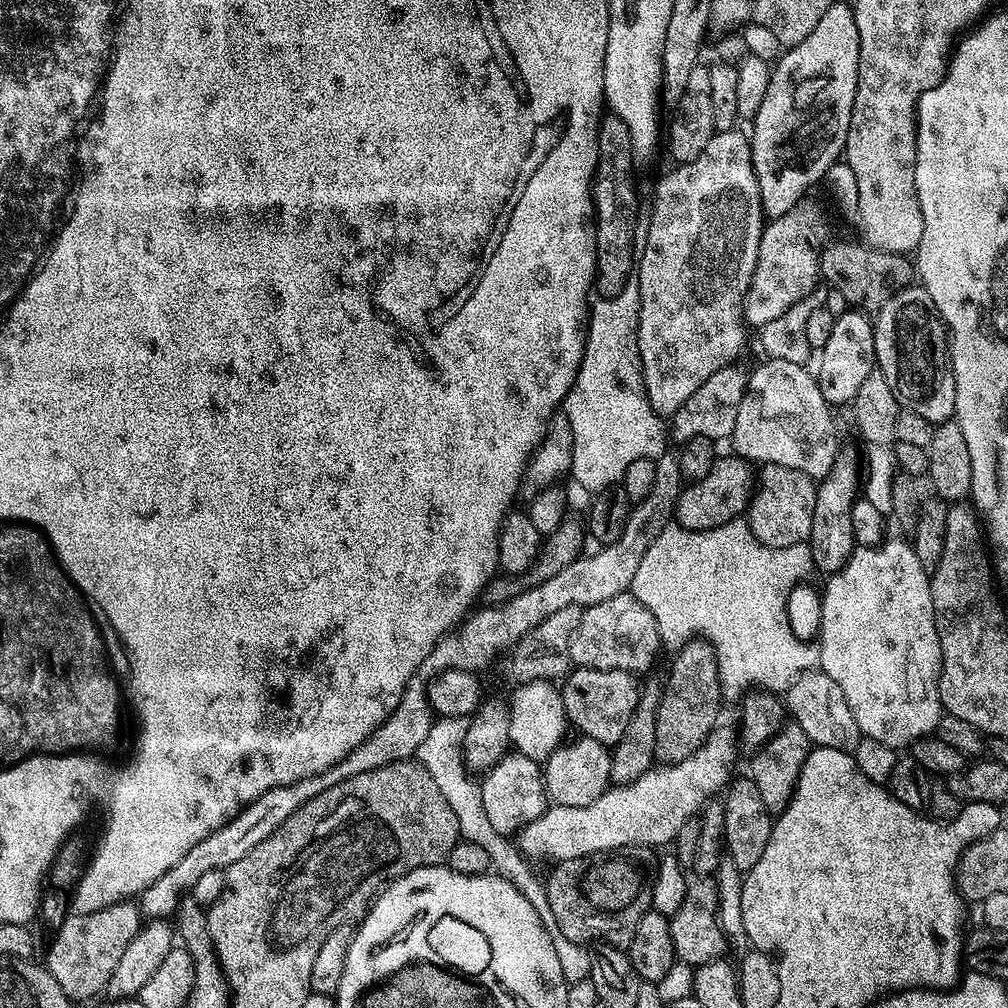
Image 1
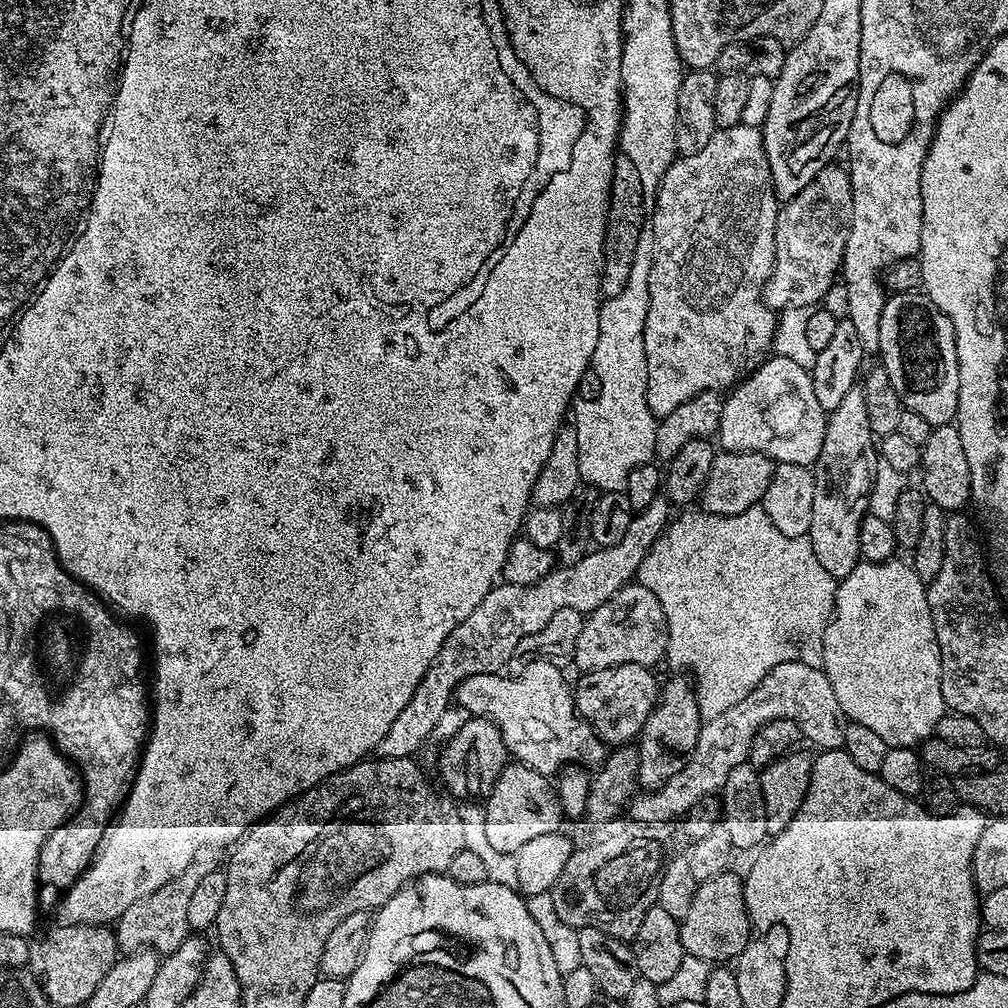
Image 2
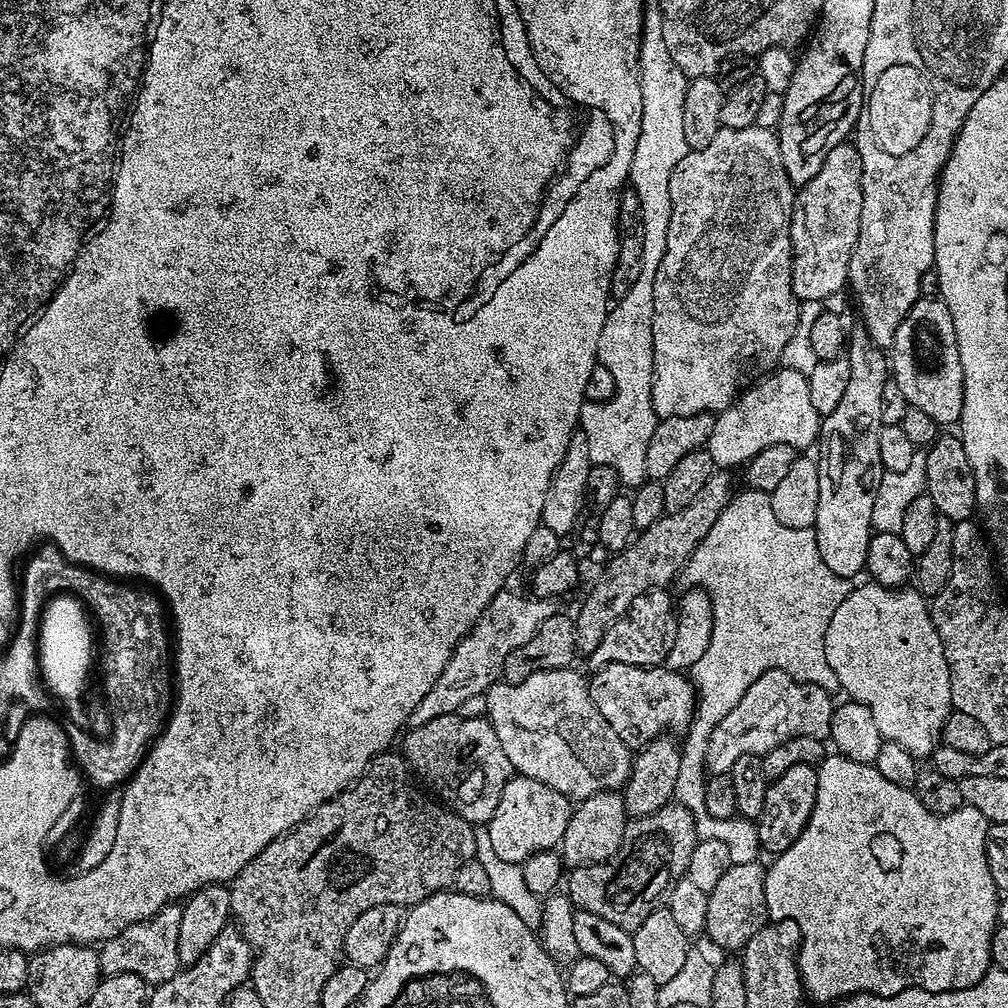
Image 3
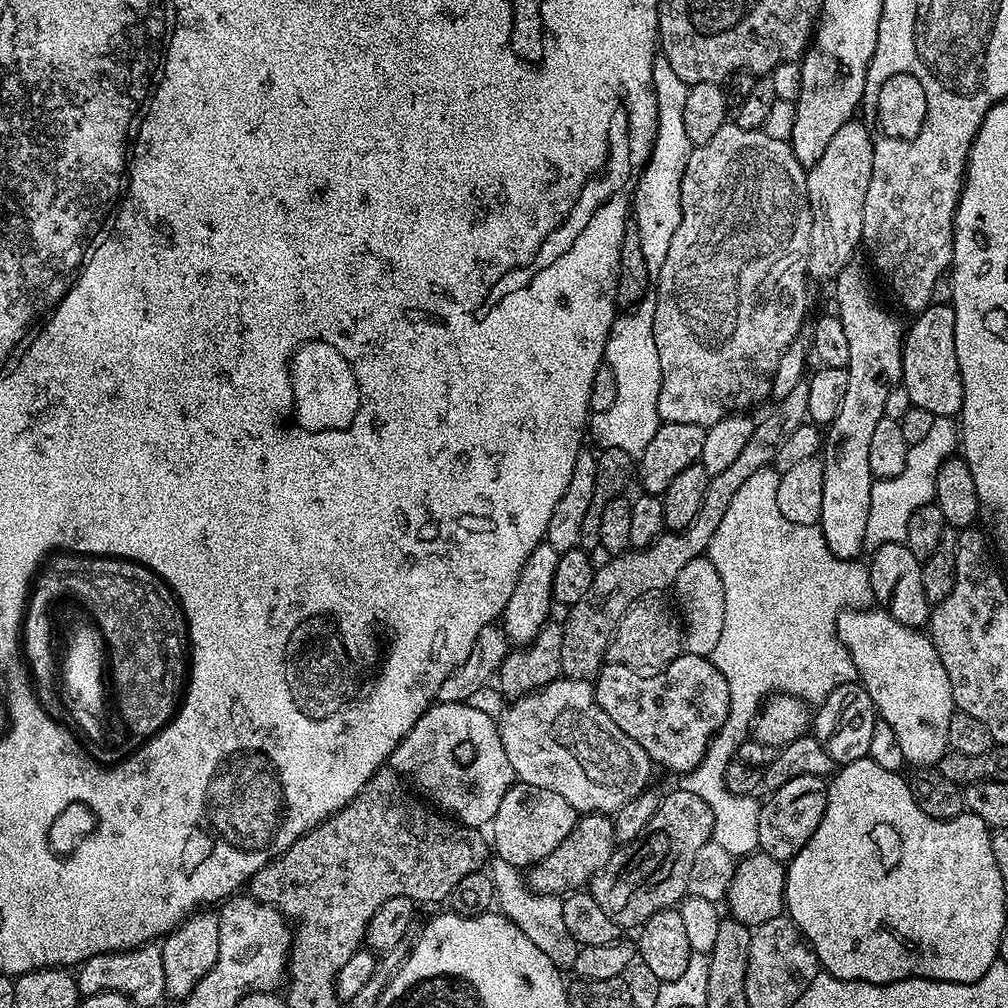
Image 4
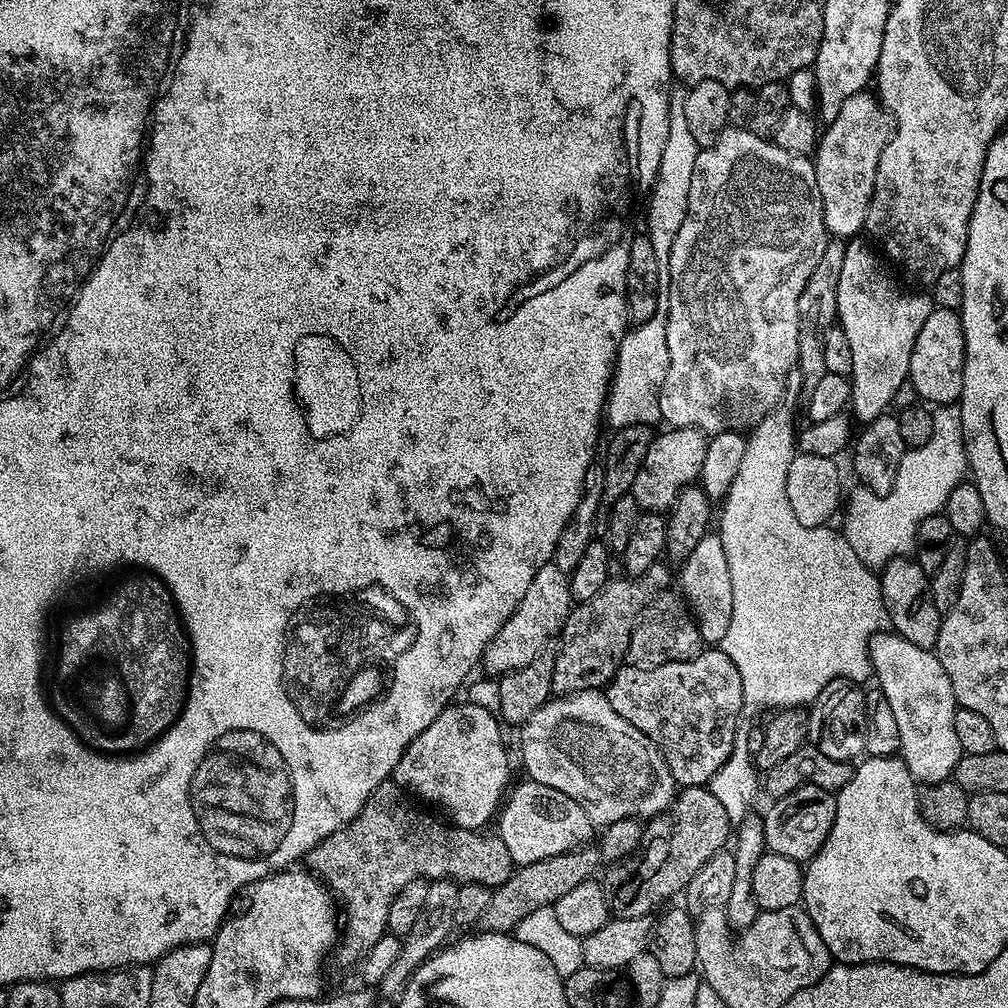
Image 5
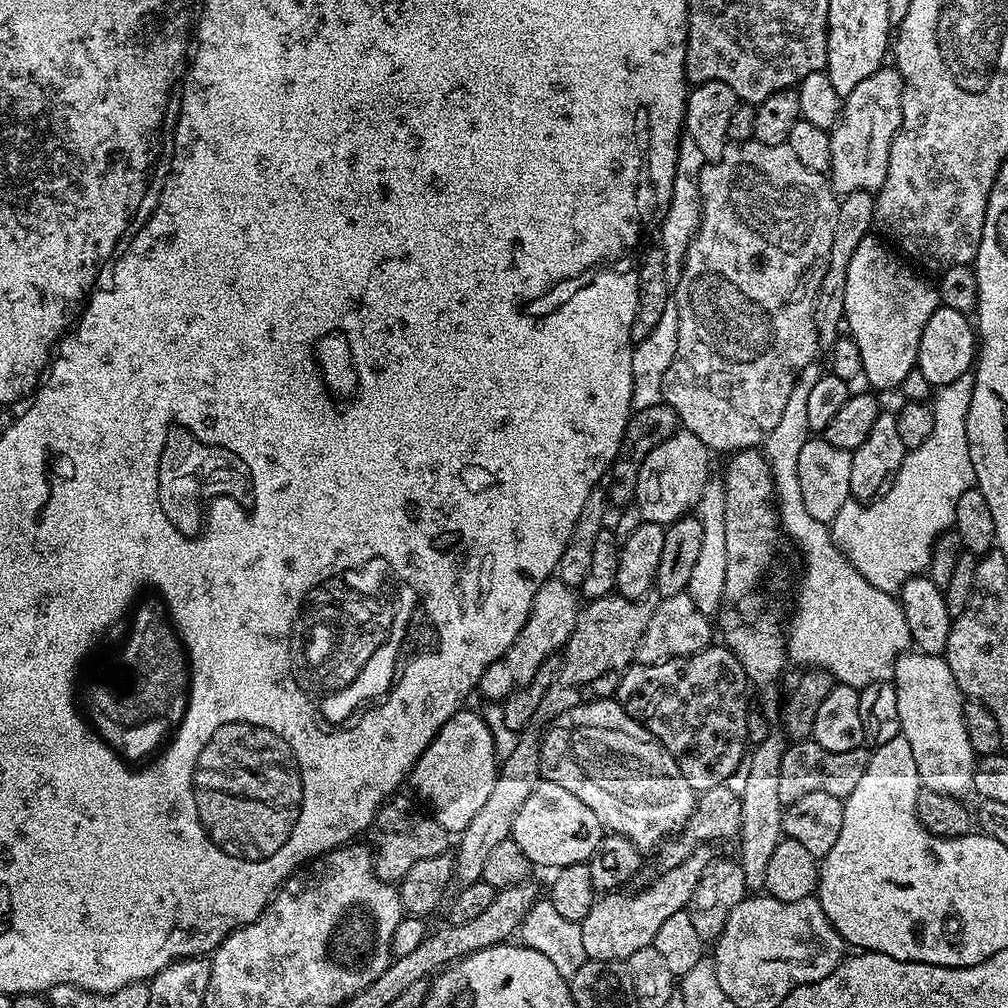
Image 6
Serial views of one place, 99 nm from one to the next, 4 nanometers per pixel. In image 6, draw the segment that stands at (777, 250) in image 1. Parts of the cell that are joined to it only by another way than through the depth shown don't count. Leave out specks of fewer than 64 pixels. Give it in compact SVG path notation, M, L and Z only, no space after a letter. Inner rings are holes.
M882 66L870 78L858 82L850 94L843 97L842 107L840 109L840 120L836 127L830 132L830 183L832 191L837 197L843 198L849 196L851 192L871 192L875 193L884 185L886 178L886 166L890 158L890 146L900 129L902 122L902 90L904 89L904 80L895 67Z

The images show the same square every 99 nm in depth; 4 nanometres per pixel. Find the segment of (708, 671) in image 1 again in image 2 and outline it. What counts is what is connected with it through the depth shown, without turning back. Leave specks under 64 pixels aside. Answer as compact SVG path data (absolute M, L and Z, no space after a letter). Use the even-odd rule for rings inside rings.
M676 674L672 681L661 687L660 698L656 708L646 718L638 737L638 774L639 787L644 790L660 788L678 770L682 770L684 761L694 750L698 742L701 719L696 701L696 690L693 681L687 675Z

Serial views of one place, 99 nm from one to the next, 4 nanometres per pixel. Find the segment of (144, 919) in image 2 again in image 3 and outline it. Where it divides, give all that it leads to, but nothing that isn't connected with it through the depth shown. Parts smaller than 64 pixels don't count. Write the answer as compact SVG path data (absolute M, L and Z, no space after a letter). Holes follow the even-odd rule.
M173 902L155 912L150 919L134 926L126 926L126 930L99 945L101 973L104 976L138 974L138 978L142 978L150 986L170 982L170 978L174 978L174 974L182 970L178 958L178 926L181 922L182 907Z

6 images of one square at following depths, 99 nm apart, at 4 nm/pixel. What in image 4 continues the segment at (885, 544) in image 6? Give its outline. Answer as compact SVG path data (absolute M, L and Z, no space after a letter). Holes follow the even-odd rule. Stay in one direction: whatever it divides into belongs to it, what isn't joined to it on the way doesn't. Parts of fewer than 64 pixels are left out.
M934 416L934 422L930 426L930 431L926 433L926 438L909 447L906 466L902 466L902 474L889 480L873 479L870 490L870 514L866 517L866 538L864 539L869 549L882 546L886 542L904 543L910 514L914 514L918 506L926 506L935 501L938 470L942 470L942 462L957 455L960 443L957 421L951 416Z

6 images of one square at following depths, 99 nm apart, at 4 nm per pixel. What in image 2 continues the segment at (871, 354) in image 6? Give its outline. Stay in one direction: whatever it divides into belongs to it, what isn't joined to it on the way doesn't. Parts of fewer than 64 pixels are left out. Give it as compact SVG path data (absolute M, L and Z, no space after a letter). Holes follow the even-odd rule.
M857 386L850 390L850 394L846 394L846 398L842 398L842 406L827 413L822 450L814 463L814 518L810 518L807 537L814 546L814 554L818 554L818 562L822 562L830 573L839 573L840 564L849 569L861 563L858 532L862 530L865 516L869 515L868 495L872 492L872 478L877 463L878 440L870 430L870 417L866 414L863 387Z

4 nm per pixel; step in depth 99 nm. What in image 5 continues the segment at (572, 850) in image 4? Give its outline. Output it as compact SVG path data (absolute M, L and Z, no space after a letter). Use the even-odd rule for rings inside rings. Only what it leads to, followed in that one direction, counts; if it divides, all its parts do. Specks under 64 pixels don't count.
M596 846L575 848L572 852L558 854L554 858L542 858L542 862L530 862L519 865L506 882L495 889L490 898L490 906L482 913L479 927L486 932L511 933L526 918L526 914L534 914L534 910L551 908L568 893L578 882L593 879L596 867L601 867L600 850Z

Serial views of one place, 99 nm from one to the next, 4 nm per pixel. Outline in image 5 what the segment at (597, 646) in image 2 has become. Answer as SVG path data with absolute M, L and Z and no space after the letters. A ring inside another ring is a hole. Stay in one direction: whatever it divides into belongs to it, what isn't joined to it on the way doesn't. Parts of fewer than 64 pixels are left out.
M672 590L661 592L647 606L640 609L640 614L632 625L630 646L626 657L627 667L666 666L670 662L682 662L694 658L702 651L702 641L692 613L687 603L675 591L673 592Z

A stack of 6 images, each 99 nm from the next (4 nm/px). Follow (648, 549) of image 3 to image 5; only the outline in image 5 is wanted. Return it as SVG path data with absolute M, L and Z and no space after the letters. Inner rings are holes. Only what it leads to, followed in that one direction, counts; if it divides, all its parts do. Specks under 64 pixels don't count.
M830 242L822 254L818 266L814 266L814 274L810 274L810 282L802 286L802 298L798 298L798 358L796 367L802 374L801 393L807 394L818 387L818 382L826 378L826 362L822 359L822 342L826 330L837 323L838 310L838 278L842 278L842 258L845 245ZM657 562L640 576L609 579L607 584L594 594L594 598L579 601L560 629L558 643L554 648L554 678L552 690L556 694L581 692L591 688L603 689L614 678L617 668L625 663L630 646L630 634L640 609L649 604L673 583L674 576L668 573L669 565Z

